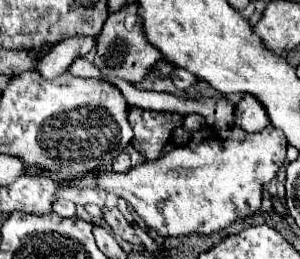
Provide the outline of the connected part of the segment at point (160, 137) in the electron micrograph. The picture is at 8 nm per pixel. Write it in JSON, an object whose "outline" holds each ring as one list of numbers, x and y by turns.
{"outline":[[129,107,129,123,133,127,133,145,145,153,145,159,157,159,163,145,167,143,171,129,181,125,183,115,141,111,139,107]]}

